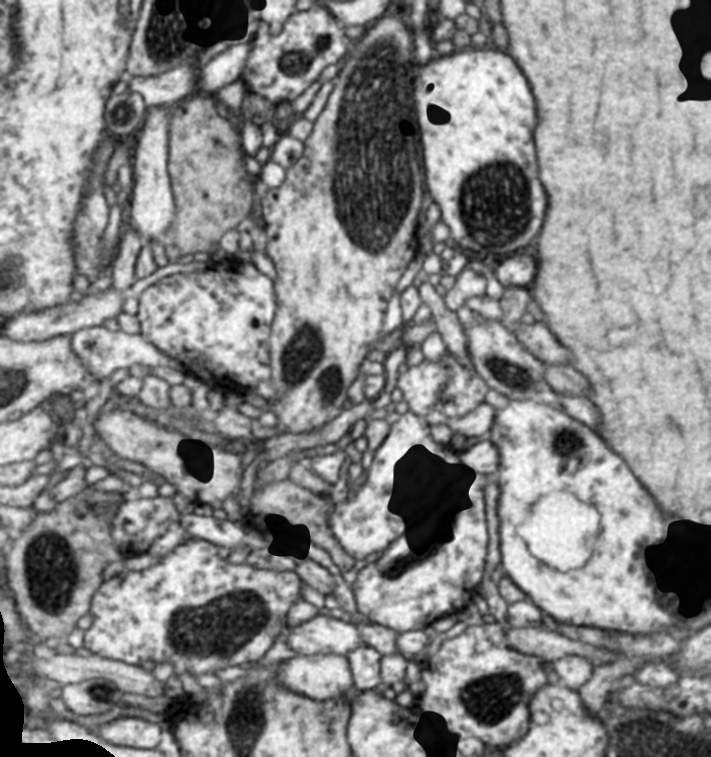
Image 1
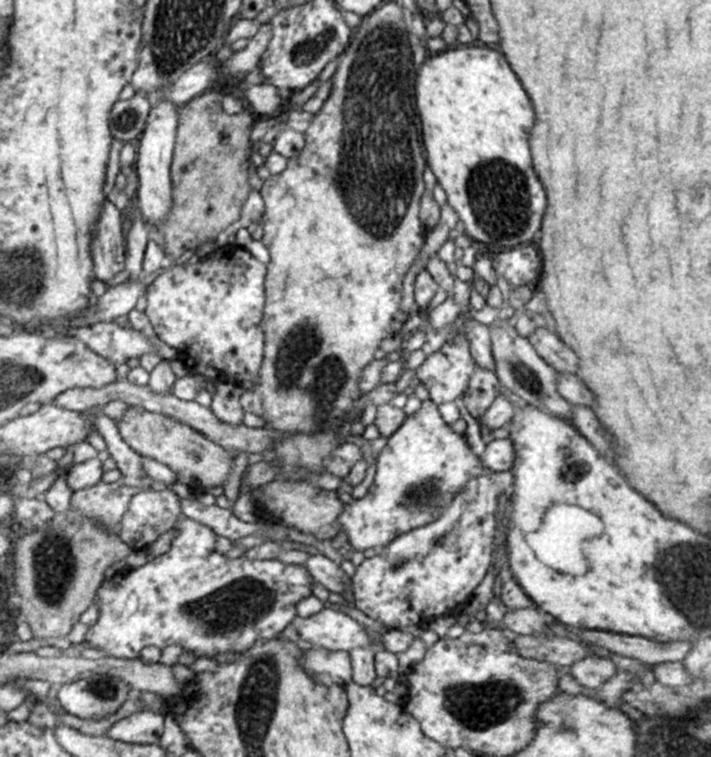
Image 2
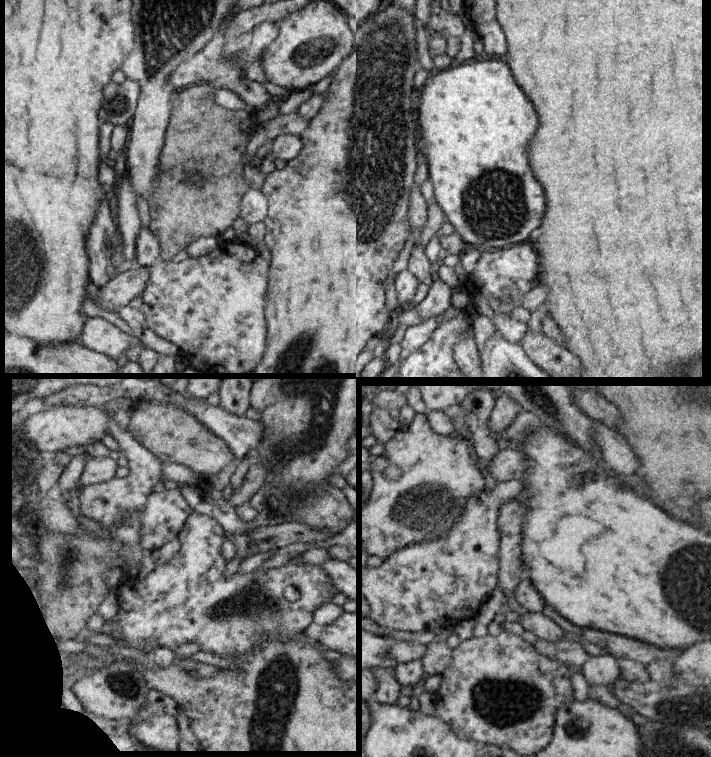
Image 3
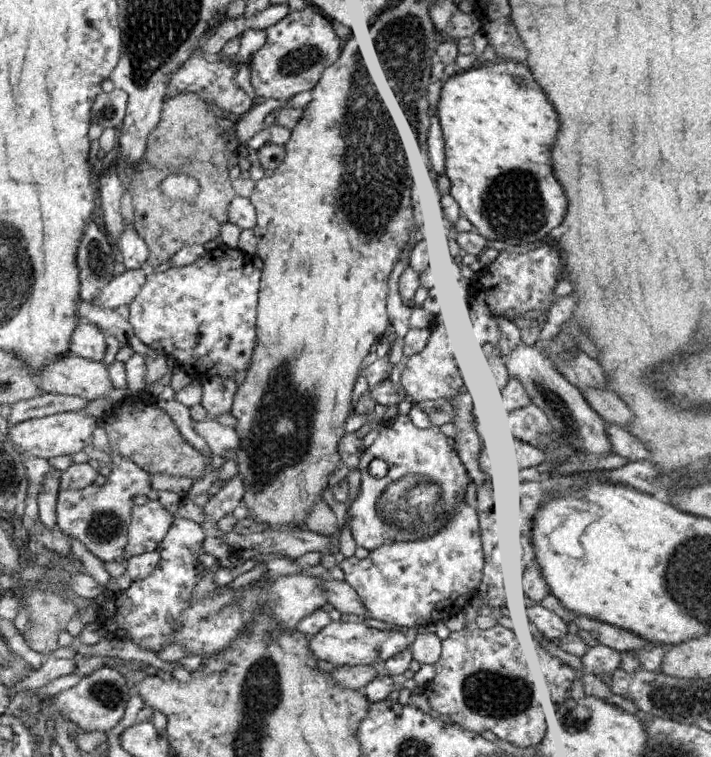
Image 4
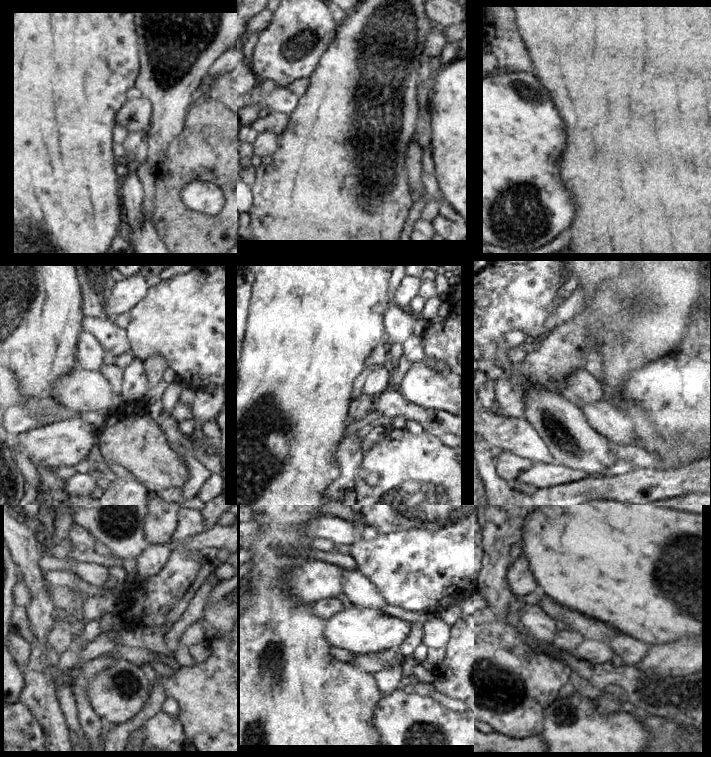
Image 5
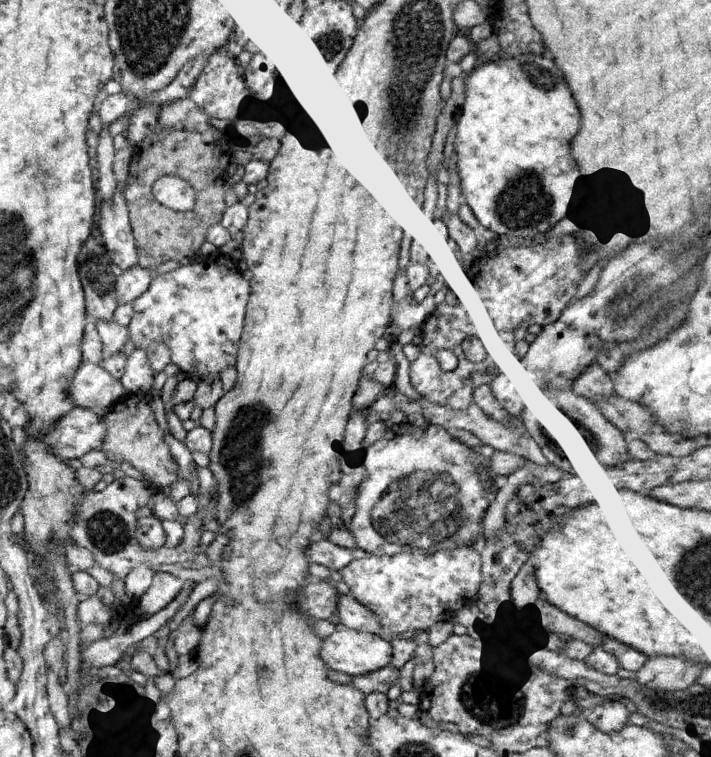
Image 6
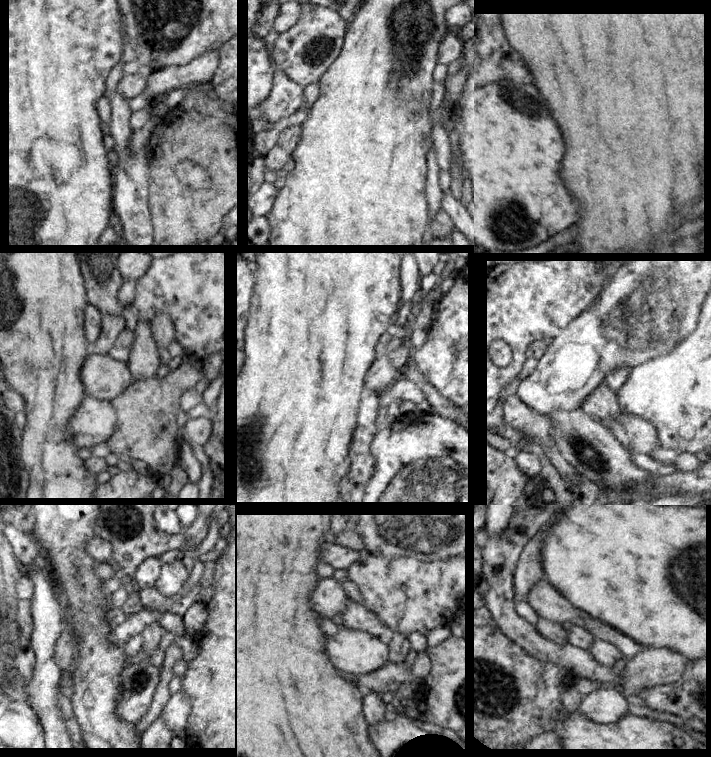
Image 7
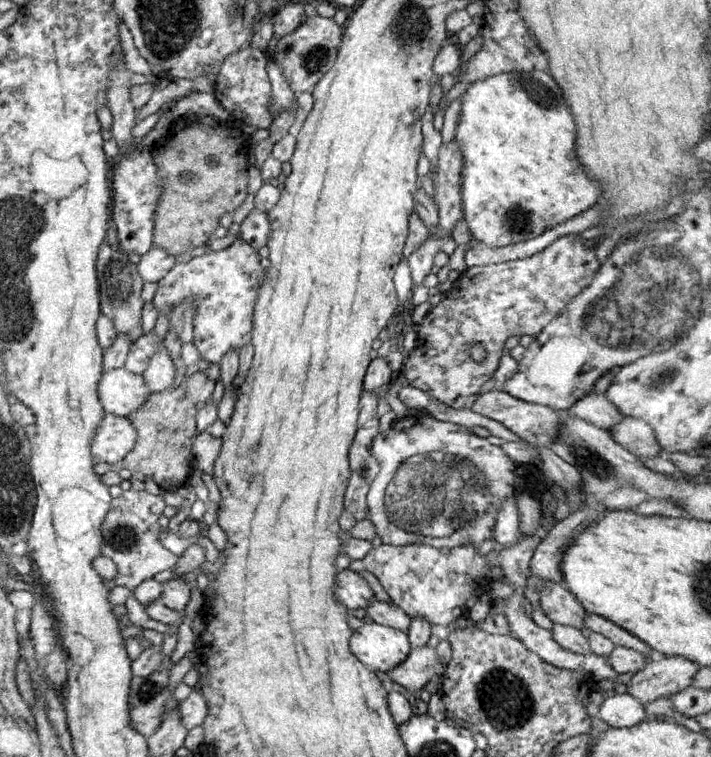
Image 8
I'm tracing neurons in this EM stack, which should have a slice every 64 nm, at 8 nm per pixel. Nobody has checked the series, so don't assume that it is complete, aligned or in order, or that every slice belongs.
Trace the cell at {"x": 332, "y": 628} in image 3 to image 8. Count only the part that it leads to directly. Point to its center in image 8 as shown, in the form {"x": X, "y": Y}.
{"x": 379, "y": 648}

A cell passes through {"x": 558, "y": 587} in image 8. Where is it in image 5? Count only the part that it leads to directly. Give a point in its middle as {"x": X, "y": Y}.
{"x": 595, "y": 629}

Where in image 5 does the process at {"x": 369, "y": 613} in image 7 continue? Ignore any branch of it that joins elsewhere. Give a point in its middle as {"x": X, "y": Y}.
{"x": 358, "y": 588}

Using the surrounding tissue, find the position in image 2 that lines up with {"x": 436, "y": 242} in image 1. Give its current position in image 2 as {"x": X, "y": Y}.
{"x": 446, "y": 231}

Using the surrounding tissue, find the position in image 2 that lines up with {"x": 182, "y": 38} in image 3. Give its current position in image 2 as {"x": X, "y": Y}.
{"x": 192, "y": 49}

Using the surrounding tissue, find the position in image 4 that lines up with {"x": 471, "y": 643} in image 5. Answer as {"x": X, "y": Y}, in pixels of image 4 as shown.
{"x": 464, "y": 657}

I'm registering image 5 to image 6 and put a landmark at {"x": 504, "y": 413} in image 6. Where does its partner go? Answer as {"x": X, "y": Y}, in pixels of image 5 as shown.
{"x": 511, "y": 415}

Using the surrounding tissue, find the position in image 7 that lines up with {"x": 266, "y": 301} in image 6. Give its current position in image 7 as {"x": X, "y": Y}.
{"x": 275, "y": 291}

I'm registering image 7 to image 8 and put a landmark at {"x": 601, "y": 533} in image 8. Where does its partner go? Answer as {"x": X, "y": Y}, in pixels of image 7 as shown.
{"x": 589, "y": 521}

